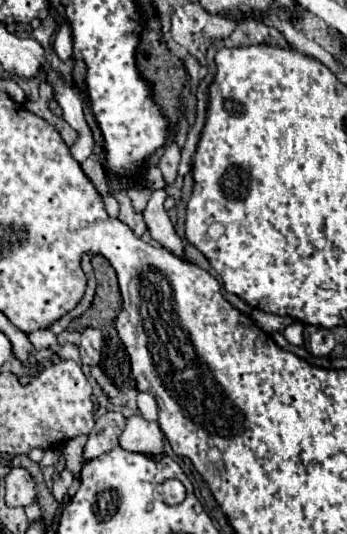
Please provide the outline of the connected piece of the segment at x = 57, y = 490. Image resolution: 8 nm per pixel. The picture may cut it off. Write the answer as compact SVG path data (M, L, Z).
M66 468L54 478L54 488L52 488L52 494L54 494L54 498L58 500L58 502L62 502L62 498L64 498L64 494L66 494L66 490L68 490L68 486L72 484L72 472L68 472Z

